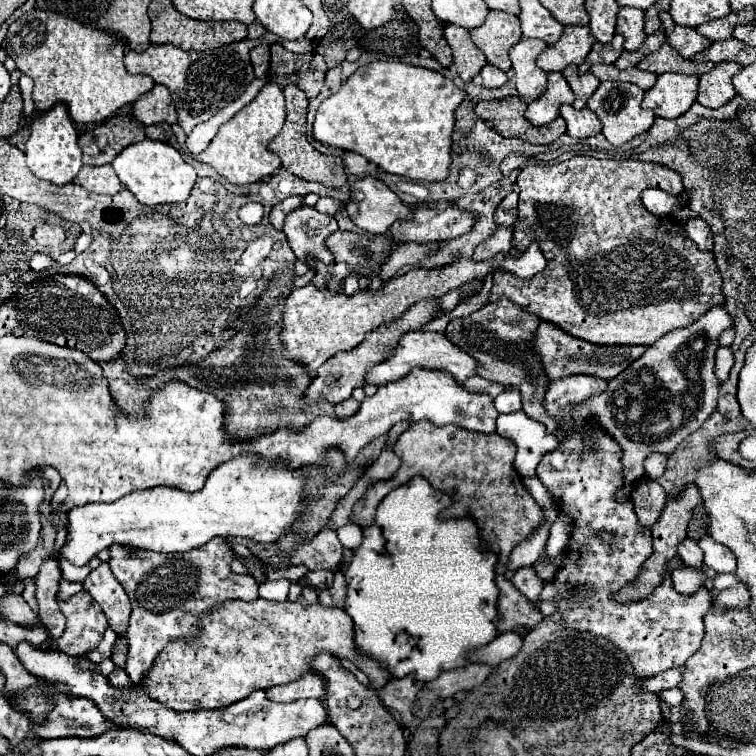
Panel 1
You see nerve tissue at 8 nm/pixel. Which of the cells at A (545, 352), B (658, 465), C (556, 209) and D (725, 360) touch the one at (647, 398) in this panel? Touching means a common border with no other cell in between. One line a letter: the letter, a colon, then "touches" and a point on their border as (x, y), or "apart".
A: touches (628, 365)
B: touches (647, 455)
C: touches (684, 327)
D: touches (714, 366)

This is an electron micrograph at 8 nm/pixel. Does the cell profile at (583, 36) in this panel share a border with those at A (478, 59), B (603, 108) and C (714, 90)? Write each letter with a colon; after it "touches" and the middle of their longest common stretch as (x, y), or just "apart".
A: apart
B: apart
C: apart

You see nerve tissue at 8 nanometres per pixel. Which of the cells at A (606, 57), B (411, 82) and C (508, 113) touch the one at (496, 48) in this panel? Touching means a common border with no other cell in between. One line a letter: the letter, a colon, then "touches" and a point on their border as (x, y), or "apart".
A: apart
B: apart
C: apart

